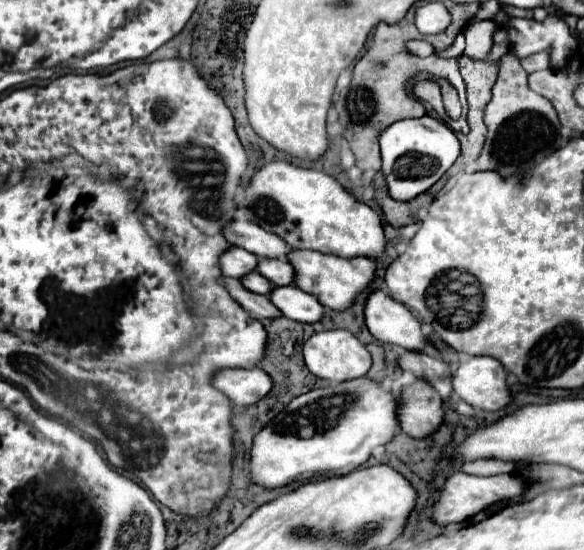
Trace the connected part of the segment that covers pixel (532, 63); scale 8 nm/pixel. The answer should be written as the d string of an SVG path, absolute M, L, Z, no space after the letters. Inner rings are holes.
M544 51L544 53L534 53L526 59L520 61L522 67L528 71L528 73L534 73L534 71L540 71L540 69L548 69L550 67L550 53Z

